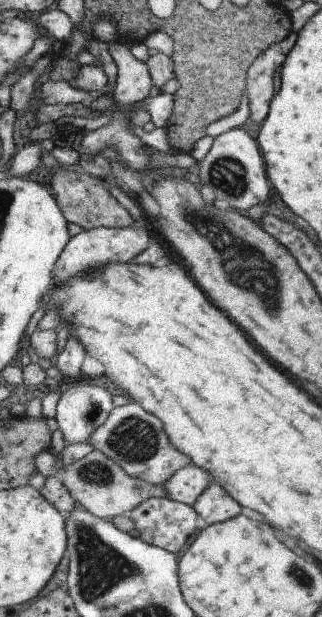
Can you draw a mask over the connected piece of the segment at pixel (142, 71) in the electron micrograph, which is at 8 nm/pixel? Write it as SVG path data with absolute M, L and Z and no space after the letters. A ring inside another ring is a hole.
M121 40L109 43L109 53L118 70L114 96L121 106L147 99L155 88L148 62L139 61L129 49L130 45Z

